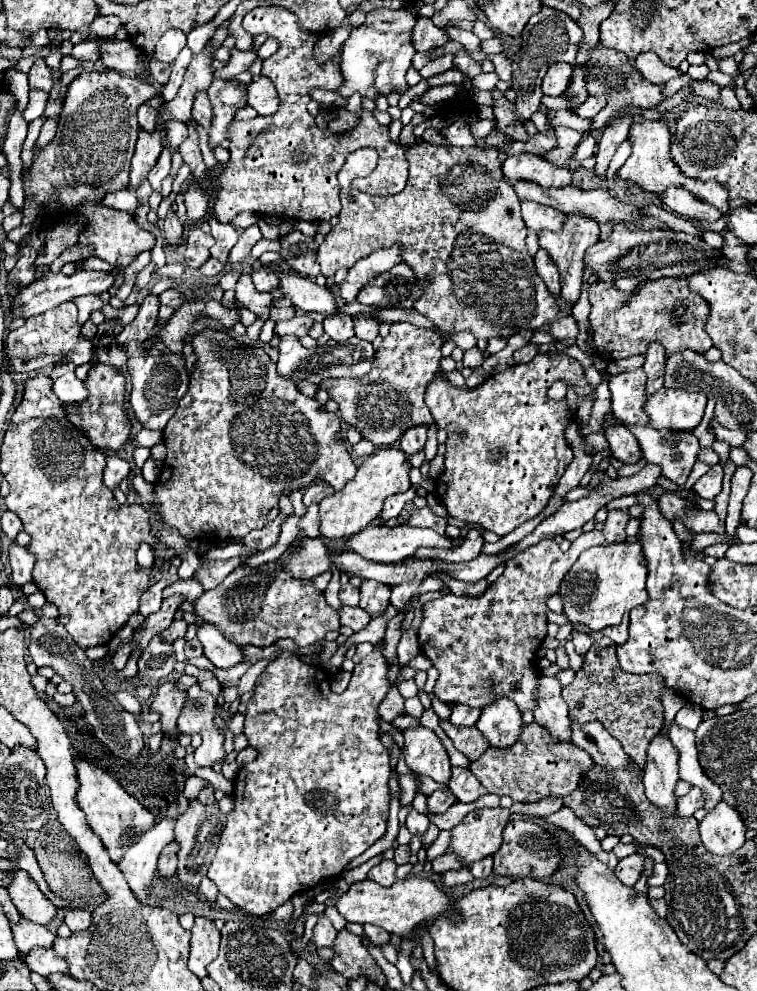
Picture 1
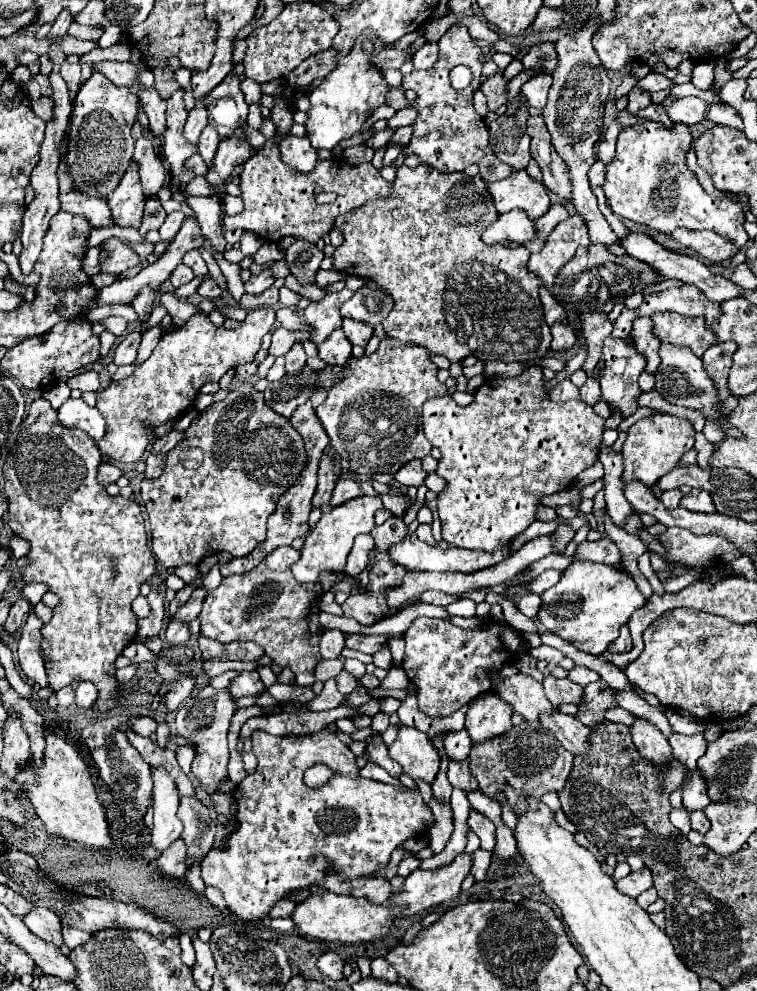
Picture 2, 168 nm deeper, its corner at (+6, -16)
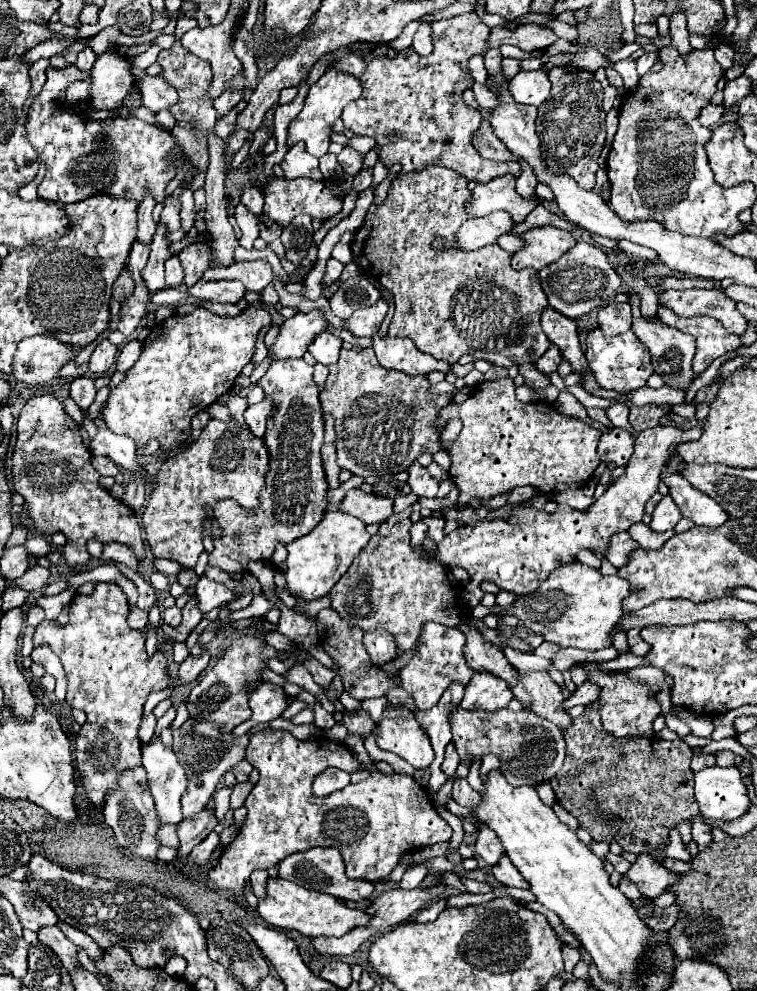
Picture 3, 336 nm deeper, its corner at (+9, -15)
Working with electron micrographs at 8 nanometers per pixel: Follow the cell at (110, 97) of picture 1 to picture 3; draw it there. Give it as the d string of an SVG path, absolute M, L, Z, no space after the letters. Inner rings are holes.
M110 51L96 59L90 71L90 109L108 111L114 115L120 107L124 107L126 97L134 85L132 65L122 55Z

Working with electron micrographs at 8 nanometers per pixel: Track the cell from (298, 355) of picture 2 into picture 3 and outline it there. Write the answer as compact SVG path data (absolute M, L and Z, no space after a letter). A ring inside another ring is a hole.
M276 359L268 373L258 381L268 397L276 401L276 411L268 419L266 445L270 449L270 471L266 489L260 493L260 507L254 515L246 515L234 501L222 501L214 507L214 517L224 529L222 539L214 539L214 551L208 565L226 573L246 573L250 561L270 559L278 543L290 543L310 533L322 519L326 501L326 479L320 459L324 439L324 419L318 401L318 387L312 381L314 367L304 359Z

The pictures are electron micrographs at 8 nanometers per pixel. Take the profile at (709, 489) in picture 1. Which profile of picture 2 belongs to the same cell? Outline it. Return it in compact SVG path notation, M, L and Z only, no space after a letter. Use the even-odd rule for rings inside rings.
M695 488L695 490L691 490L691 494L683 496L683 498L681 498L681 508L691 510L691 512L703 512L703 514L715 512L713 500L711 500L709 492L705 492L703 488L701 488L701 490Z

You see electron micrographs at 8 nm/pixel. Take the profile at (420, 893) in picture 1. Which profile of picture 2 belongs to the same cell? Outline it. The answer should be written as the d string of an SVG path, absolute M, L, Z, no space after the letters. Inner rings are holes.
M333 892L325 894L309 894L303 902L299 902L291 914L291 920L295 926L311 936L319 938L325 942L343 942L343 944L353 944L353 942L369 942L373 938L385 936L393 924L395 916L401 912L401 908L389 908L383 904L373 904L365 898L353 898L353 896L339 896Z

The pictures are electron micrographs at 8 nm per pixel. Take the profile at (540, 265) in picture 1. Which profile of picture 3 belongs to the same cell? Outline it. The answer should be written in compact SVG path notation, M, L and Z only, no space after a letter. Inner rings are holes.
M546 307L540 317L540 323L542 323L546 337L552 343L556 343L560 347L564 359L568 359L572 363L572 371L582 373L582 369L586 369L586 359L584 359L584 351L580 349L576 321L558 313L552 307Z

